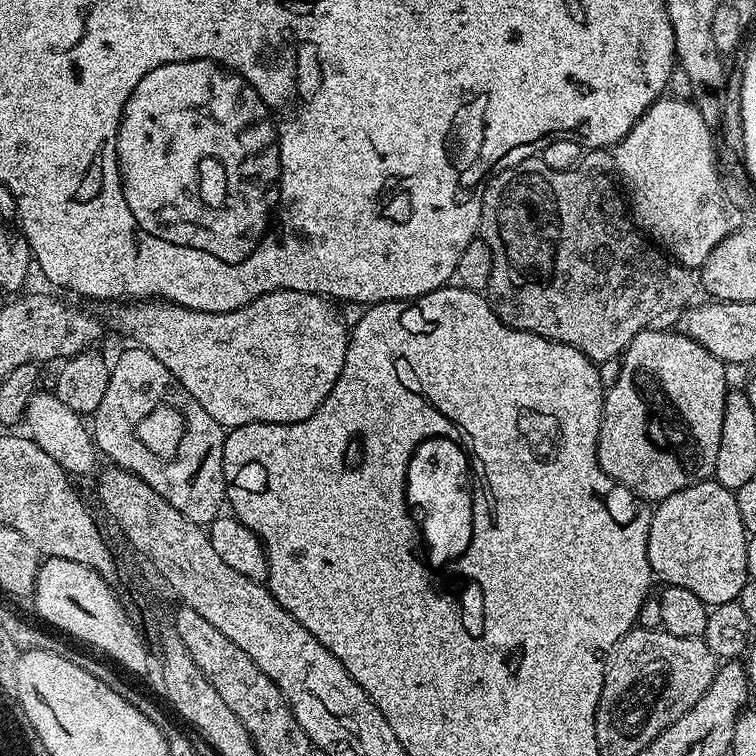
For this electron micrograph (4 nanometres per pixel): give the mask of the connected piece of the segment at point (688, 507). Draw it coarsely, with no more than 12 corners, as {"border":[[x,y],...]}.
{"border":[[709,478],[655,505],[650,566],[704,604],[749,580],[735,491]]}

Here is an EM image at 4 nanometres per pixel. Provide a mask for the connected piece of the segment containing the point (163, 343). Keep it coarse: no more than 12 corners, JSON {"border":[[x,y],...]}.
{"border":[[315,292],[105,303],[225,430],[302,422],[350,335]]}

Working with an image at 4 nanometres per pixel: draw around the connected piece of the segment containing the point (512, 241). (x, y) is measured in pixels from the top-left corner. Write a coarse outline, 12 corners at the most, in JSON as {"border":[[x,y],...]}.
{"border":[[611,151],[499,169],[480,215],[506,326],[599,365],[693,303]]}

